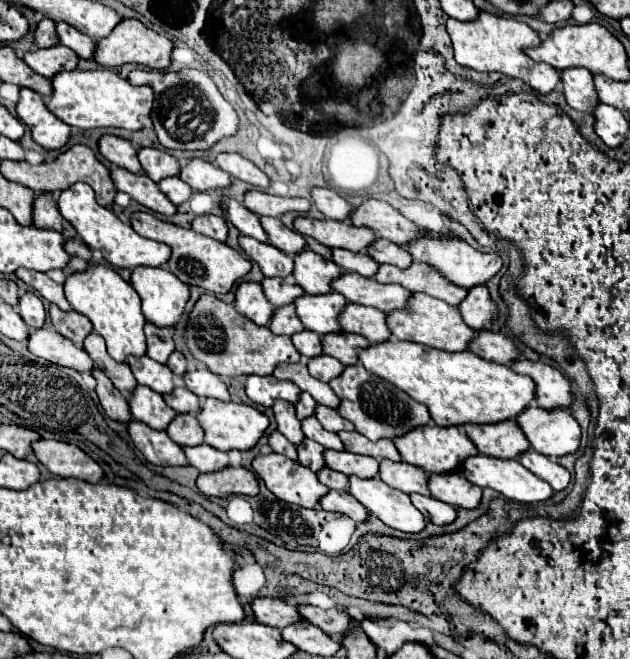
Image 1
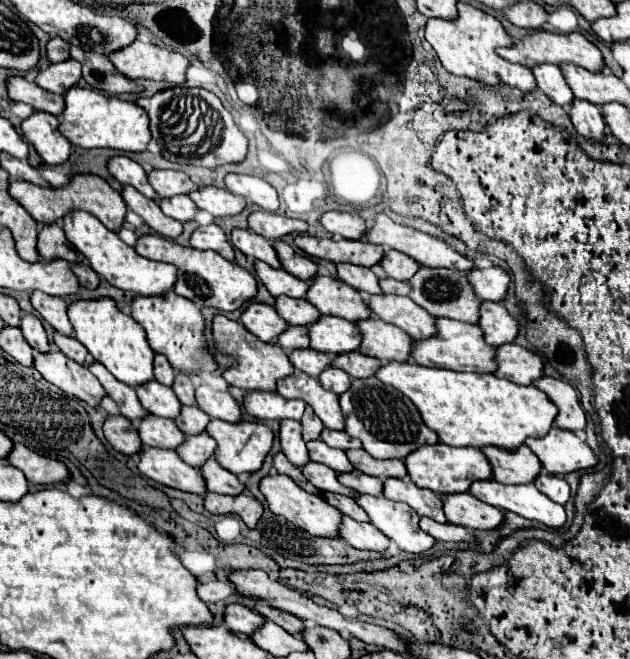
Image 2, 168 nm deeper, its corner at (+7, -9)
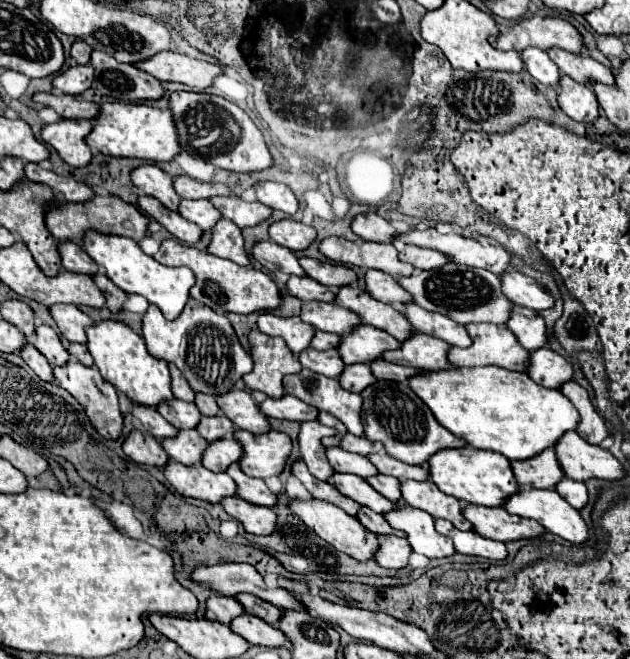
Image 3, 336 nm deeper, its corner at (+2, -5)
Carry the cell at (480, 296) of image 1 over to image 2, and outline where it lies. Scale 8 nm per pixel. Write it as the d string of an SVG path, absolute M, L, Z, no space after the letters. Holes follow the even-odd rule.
M484 301L480 305L478 327L484 331L484 341L492 347L512 343L518 333L518 321L494 301Z

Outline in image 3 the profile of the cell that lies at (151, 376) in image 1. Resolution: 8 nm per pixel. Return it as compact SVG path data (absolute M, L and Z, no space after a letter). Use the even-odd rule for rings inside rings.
M173 399L173 403L165 403L159 413L177 429L195 429L203 417L193 403L185 403L179 399Z

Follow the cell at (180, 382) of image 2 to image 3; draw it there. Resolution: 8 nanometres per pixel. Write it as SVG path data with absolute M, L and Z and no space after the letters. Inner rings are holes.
M197 393L197 399L195 399L195 405L199 407L199 411L207 417L211 415L219 415L219 407L217 407L217 401L215 397L211 395L205 395L205 393Z

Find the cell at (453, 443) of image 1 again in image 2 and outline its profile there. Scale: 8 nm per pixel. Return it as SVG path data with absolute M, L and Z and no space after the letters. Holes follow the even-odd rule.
M434 443L434 445L424 445L408 455L404 459L406 469L410 479L418 487L426 487L438 495L444 493L464 493L468 491L470 483L476 479L490 479L492 469L488 459L482 455L480 449L474 447L448 447L446 443Z

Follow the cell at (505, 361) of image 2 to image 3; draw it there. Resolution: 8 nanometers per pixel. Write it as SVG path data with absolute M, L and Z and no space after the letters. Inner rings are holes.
M539 349L531 353L531 365L527 375L549 389L561 389L563 383L573 379L573 367L559 353L551 349Z

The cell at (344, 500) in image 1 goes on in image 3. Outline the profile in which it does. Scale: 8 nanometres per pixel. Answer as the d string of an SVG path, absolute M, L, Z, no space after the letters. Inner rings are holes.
M381 535L381 555L377 555L377 563L385 569L403 569L409 563L411 545L403 537L385 537Z

